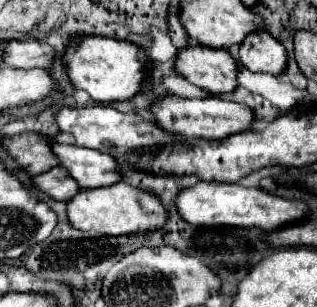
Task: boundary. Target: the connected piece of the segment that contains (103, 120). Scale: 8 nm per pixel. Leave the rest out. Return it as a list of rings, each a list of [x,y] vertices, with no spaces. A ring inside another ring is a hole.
[[[96,105],[96,107],[82,107],[82,109],[62,107],[54,115],[54,121],[56,121],[60,131],[74,135],[74,145],[98,149],[102,153],[114,155],[116,159],[124,159],[130,151],[140,151],[142,147],[150,147],[150,145],[158,145],[158,143],[170,143],[170,141],[178,139],[178,137],[162,131],[152,119],[144,119],[140,115],[124,115],[110,105]],[[150,131],[152,131],[152,139],[148,135]],[[108,143],[114,143],[114,151],[110,151],[106,147]]]

